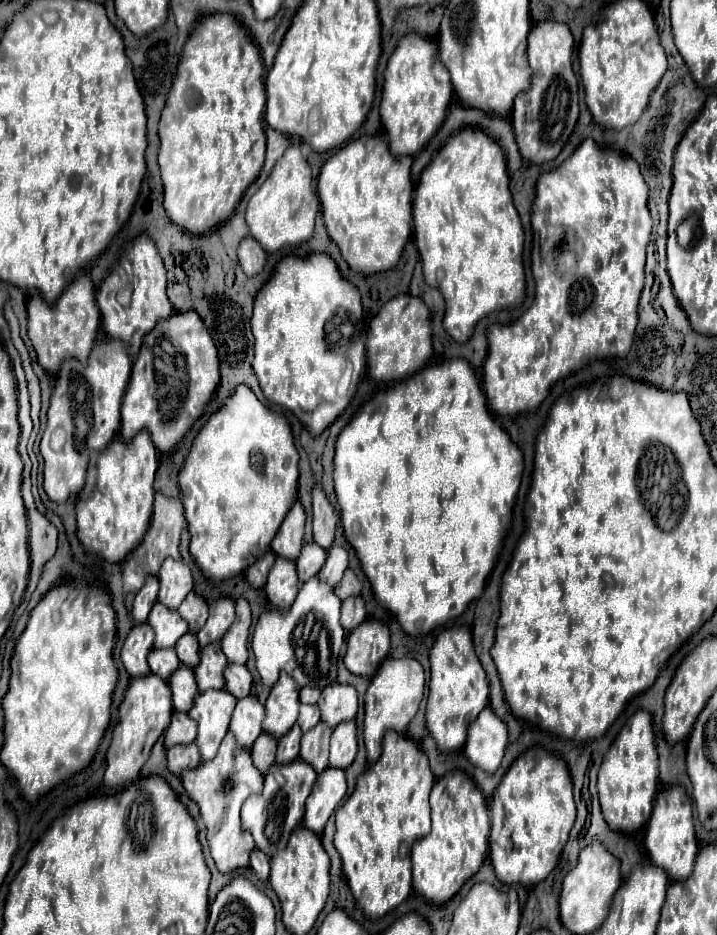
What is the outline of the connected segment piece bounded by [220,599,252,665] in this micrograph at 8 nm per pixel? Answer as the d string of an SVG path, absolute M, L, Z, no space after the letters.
M236 599L236 621L232 629L222 637L222 649L228 657L228 663L244 665L248 661L248 633L250 633L250 607L246 599Z

